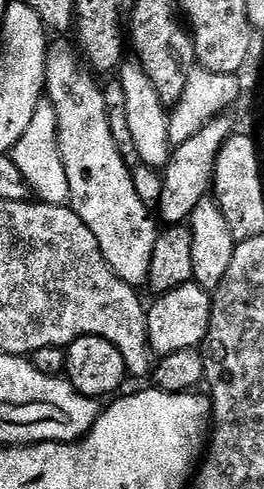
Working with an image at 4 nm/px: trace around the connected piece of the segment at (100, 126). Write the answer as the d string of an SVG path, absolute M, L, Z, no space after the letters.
M57 39L50 44L45 64L44 92L44 96L55 107L57 116L57 146L63 159L63 167L67 171L69 205L79 215L79 219L87 223L91 235L95 235L95 243L99 243L99 251L103 251L103 259L107 259L115 275L119 275L119 279L123 279L128 285L141 287L149 279L151 251L155 251L159 225L155 217L153 222L153 217L149 214L152 213L150 206L139 199L130 166L125 164L125 160L119 155L119 149L115 147L102 82L97 82L100 80L83 64L78 50L70 42L69 45L65 39Z

